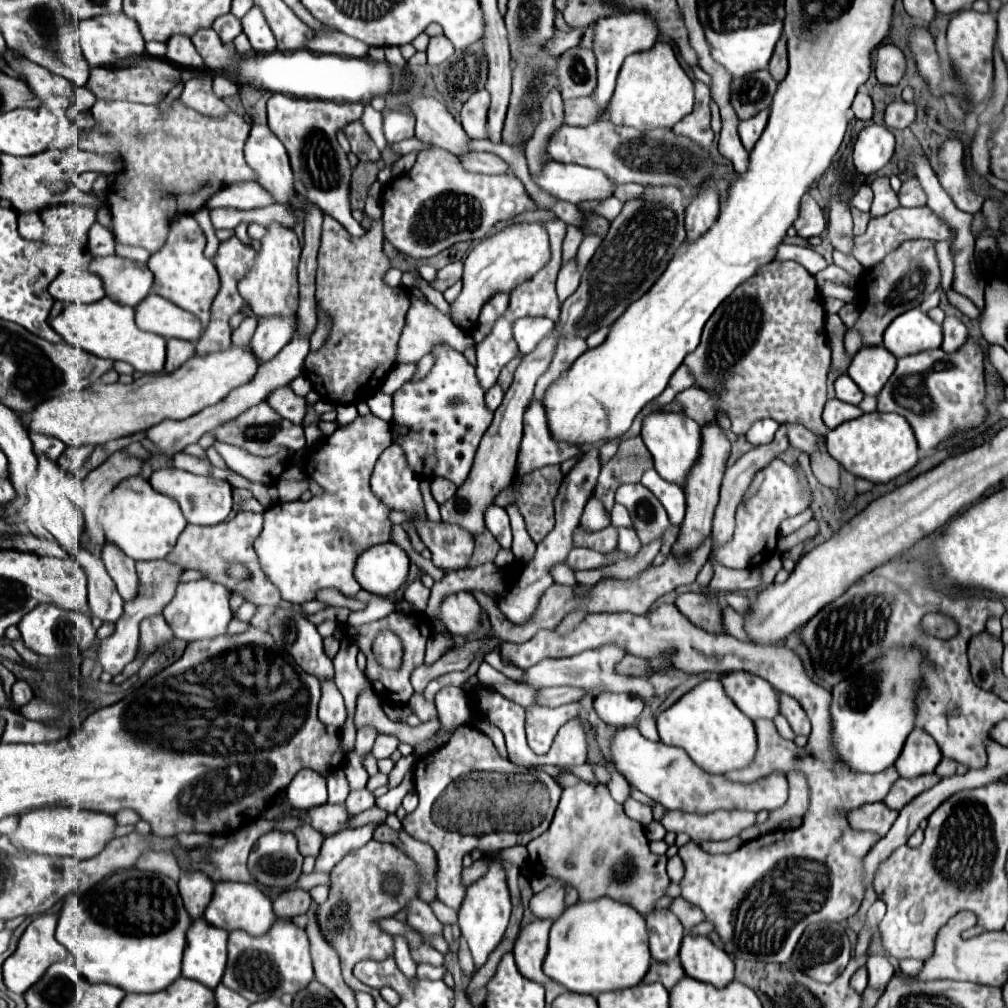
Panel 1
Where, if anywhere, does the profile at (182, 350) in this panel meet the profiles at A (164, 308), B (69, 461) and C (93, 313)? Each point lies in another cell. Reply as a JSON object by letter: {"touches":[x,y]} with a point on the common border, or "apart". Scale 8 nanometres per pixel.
{"A":{"touches":[178,338]},"B":"apart","C":{"touches":[165,355]}}

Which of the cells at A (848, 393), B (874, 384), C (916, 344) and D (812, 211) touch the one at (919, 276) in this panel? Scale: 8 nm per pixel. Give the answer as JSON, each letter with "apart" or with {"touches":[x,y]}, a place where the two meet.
{"A":"apart","B":{"touches":[872,345]},"C":{"touches":[895,318]},"D":"apart"}

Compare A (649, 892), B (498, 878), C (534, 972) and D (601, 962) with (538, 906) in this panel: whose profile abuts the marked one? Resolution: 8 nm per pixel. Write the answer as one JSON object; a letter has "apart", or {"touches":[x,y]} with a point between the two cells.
{"A":{"touches":[562,880]},"B":"apart","C":{"touches":[545,918]},"D":{"touches":[560,915]}}

